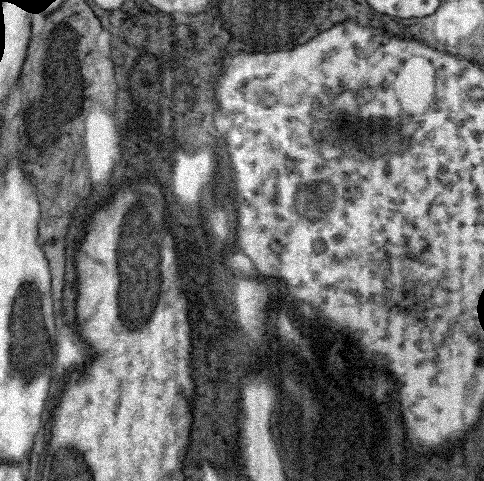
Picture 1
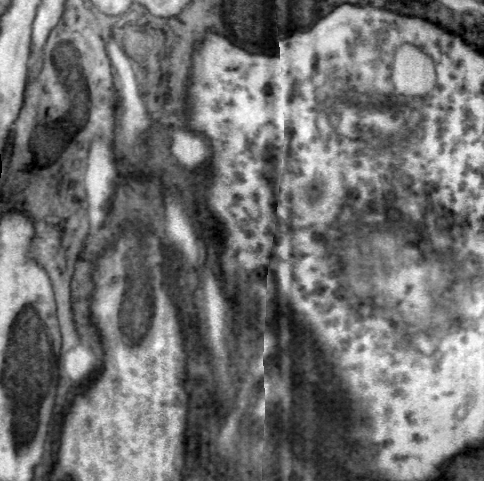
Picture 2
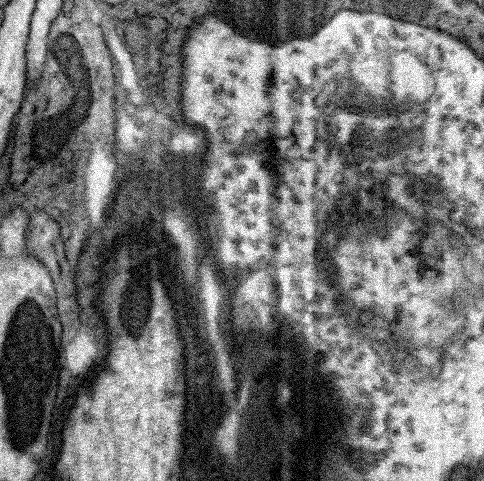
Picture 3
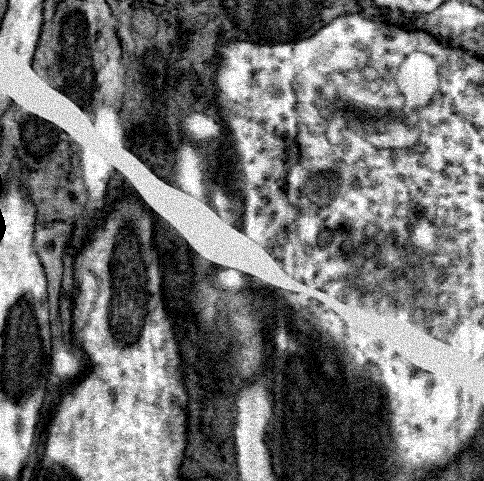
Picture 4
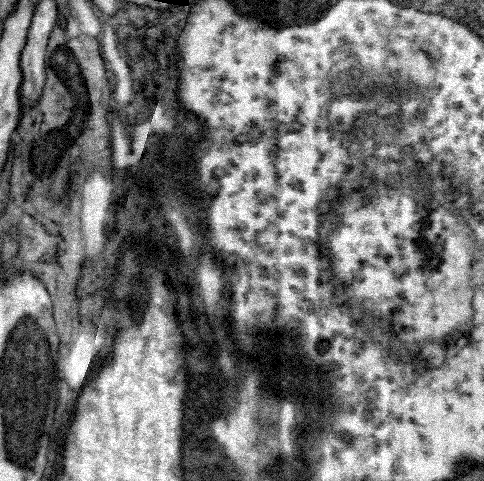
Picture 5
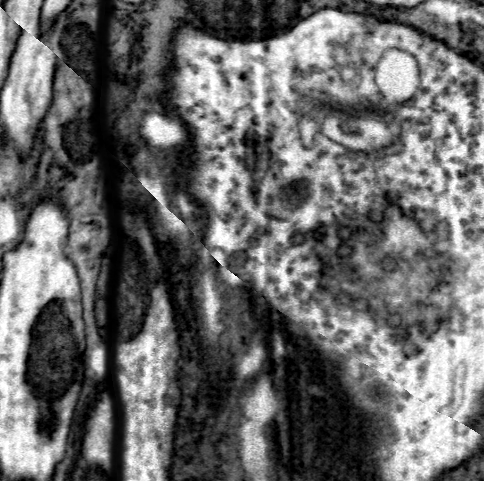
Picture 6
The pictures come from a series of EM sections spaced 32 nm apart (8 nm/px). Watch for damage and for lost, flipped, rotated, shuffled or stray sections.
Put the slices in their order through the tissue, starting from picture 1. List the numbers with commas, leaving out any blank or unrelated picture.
1, 4, 6, 2, 3, 5

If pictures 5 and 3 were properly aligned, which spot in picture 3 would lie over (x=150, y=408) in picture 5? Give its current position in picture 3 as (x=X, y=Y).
(x=147, y=420)

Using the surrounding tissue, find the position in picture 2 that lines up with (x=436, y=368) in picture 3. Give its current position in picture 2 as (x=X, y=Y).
(x=436, y=359)

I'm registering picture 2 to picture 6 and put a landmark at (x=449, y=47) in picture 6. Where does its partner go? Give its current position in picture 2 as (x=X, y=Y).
(x=464, y=45)

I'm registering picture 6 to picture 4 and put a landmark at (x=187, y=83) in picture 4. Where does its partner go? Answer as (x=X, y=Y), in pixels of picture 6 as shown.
(x=150, y=86)

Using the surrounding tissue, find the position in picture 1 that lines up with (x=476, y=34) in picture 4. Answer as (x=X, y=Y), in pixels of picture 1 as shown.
(x=473, y=38)

